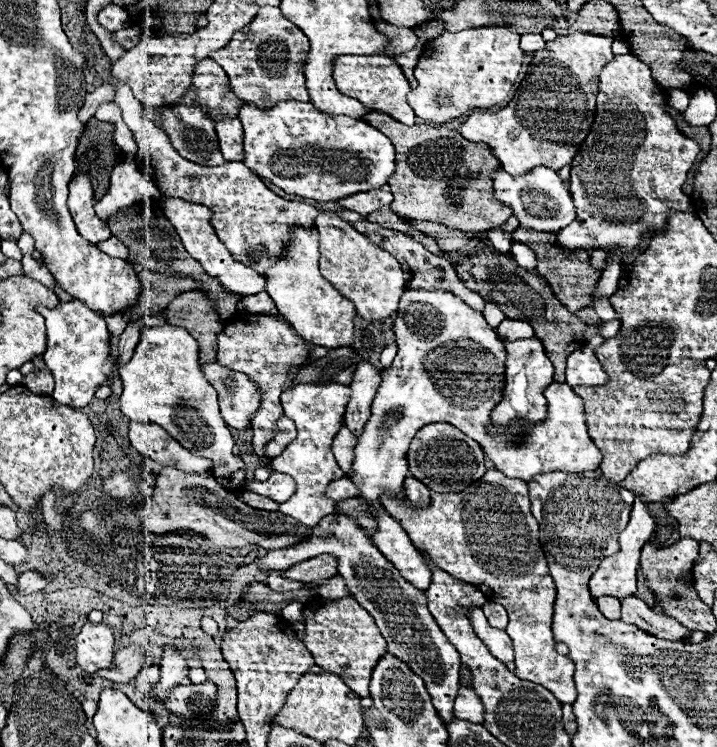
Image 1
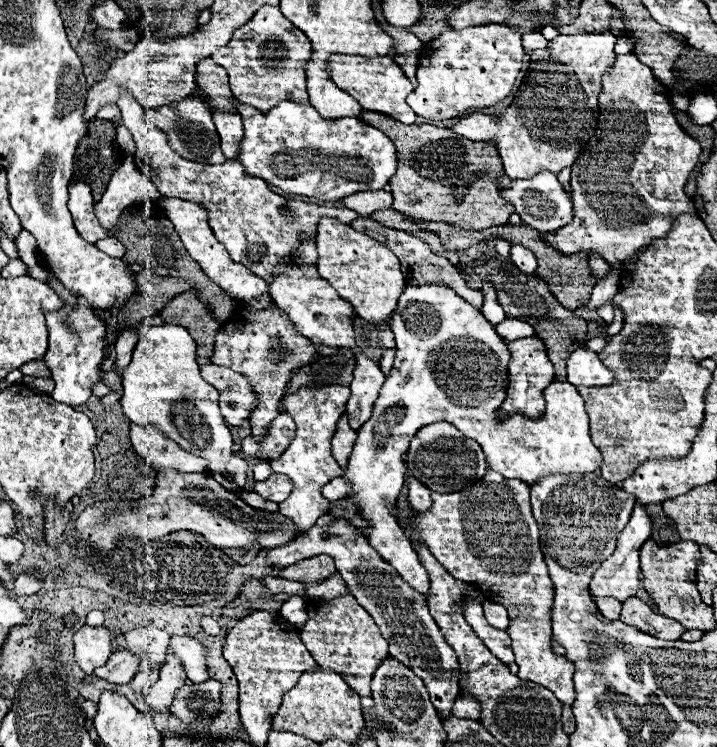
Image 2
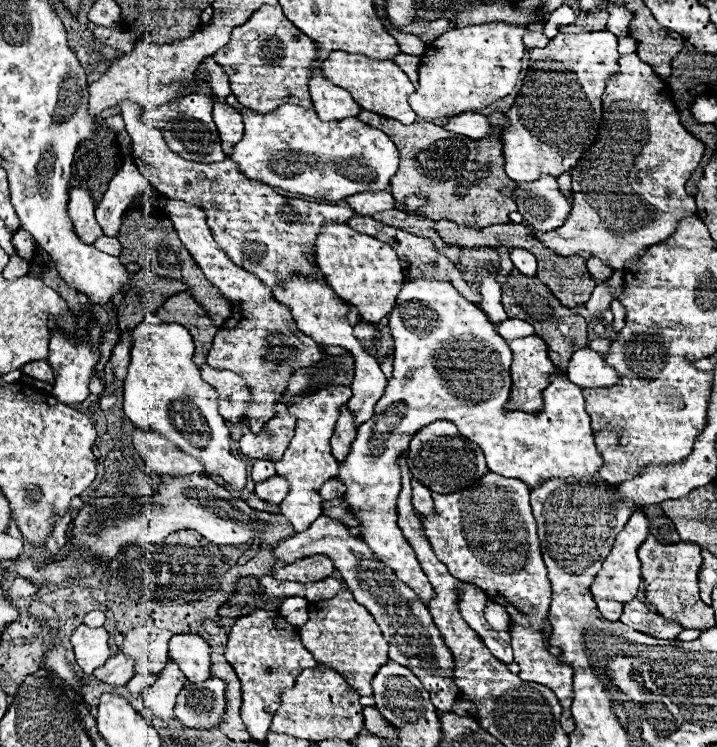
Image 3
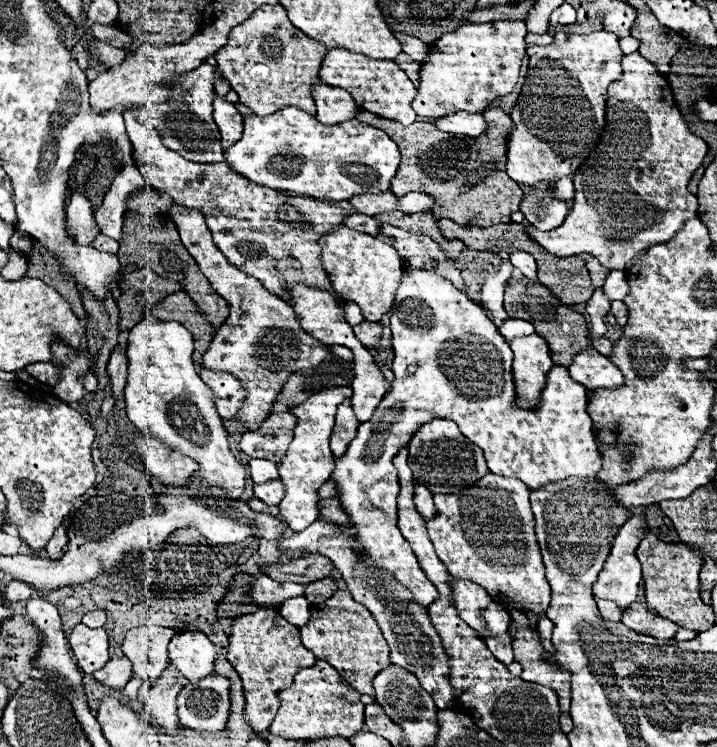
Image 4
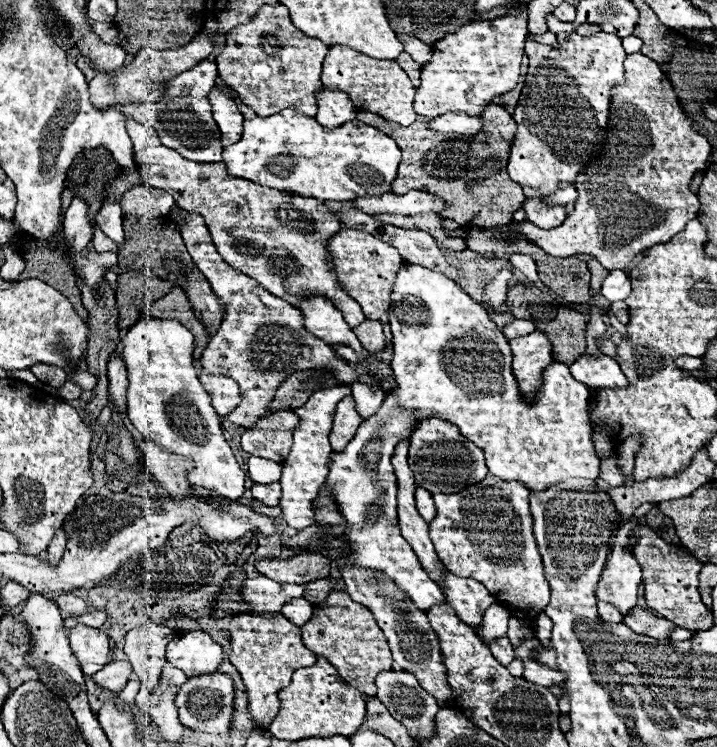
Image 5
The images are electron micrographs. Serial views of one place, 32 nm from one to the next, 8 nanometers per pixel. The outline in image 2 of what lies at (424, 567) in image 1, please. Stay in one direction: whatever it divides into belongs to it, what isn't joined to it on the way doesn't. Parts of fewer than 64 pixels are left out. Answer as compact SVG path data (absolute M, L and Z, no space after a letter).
M406 286L398 300L398 308L392 316L392 332L396 338L394 366L390 374L386 374L386 380L380 388L380 396L374 402L372 418L358 432L358 440L354 444L348 470L344 470L342 478L352 482L352 488L356 488L358 508L362 516L372 522L372 526L366 528L366 536L370 544L376 550L380 550L380 556L388 560L388 564L392 564L400 572L400 576L408 584L412 584L412 588L416 588L422 594L428 594L428 588L430 588L428 572L422 566L418 552L412 548L410 538L404 534L396 518L386 508L386 502L396 500L404 486L404 472L406 472L404 454L408 450L410 440L416 436L416 432L422 426L432 424L432 422L454 424L460 432L464 432L464 436L476 440L482 446L492 470L504 474L506 478L524 480L526 484L532 484L536 482L536 478L548 476L548 474L596 472L602 464L602 454L590 440L584 400L576 392L576 388L568 382L554 380L544 390L546 414L540 420L530 420L520 414L510 416L504 422L496 420L494 412L506 398L506 386L508 386L506 366L508 366L510 352L506 348L506 342L496 334L494 326L488 324L482 312L472 308L460 296L456 296L454 290L446 286Z

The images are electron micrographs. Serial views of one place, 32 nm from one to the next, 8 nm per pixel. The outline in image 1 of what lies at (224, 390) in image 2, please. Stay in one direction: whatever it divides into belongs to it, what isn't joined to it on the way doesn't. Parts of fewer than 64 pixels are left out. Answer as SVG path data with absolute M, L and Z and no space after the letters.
M216 362L202 366L204 376L218 392L220 414L230 428L248 430L260 408L262 392L246 374L220 366Z

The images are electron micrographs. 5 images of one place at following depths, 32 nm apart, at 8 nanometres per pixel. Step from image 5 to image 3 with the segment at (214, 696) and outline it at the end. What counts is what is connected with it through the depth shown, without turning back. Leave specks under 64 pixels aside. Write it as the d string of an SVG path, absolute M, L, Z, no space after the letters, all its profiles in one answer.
M208 678L198 684L186 684L174 704L176 718L188 728L212 728L222 720L226 684L220 678Z

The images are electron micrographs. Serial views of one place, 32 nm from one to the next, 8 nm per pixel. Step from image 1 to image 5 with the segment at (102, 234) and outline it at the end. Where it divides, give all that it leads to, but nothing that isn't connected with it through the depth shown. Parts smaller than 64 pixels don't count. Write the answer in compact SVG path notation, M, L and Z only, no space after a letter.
M74 196L64 214L64 236L74 250L86 248L94 238L94 220L88 216L88 204Z

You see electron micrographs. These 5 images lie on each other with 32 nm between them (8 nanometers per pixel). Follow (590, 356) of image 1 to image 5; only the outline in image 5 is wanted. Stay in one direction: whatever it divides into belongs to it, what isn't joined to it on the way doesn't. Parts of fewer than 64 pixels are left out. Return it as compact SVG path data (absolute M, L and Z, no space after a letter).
M582 354L570 367L571 375L590 389L597 388L626 388L626 376L622 374L620 366L610 356L590 357Z

